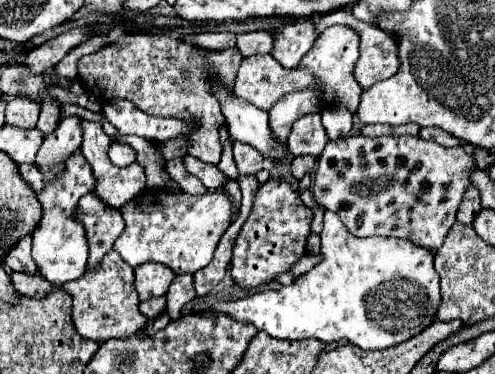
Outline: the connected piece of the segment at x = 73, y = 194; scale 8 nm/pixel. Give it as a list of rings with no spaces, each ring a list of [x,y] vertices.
[[[77,150],[69,160],[65,160],[63,174],[59,178],[43,178],[37,164],[17,164],[21,178],[27,186],[33,188],[41,206],[43,206],[43,222],[37,232],[33,232],[33,258],[41,270],[41,276],[51,284],[65,284],[77,280],[85,274],[87,258],[89,258],[89,244],[85,236],[83,224],[75,218],[75,210],[79,198],[93,190],[93,174],[83,170],[83,154]]]

